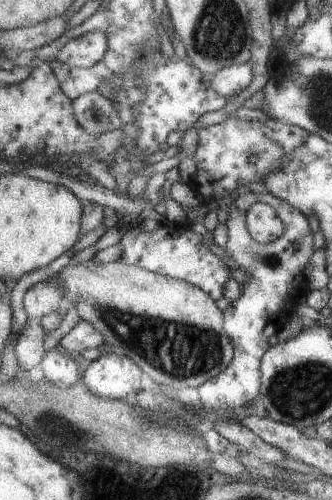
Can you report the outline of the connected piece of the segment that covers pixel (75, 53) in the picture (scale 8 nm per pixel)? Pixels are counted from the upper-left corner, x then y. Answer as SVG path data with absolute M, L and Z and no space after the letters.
M93 31L71 39L65 47L61 47L53 61L67 64L71 68L89 68L105 57L107 49L109 49L107 33Z

